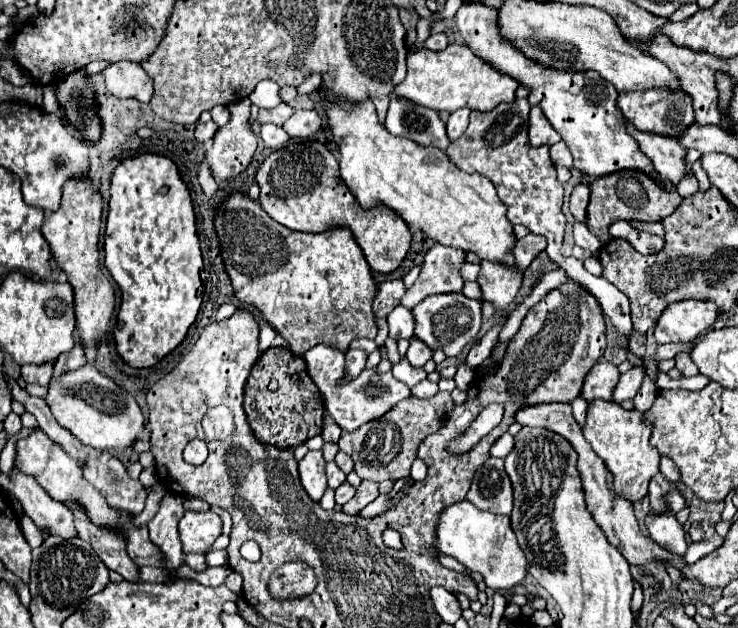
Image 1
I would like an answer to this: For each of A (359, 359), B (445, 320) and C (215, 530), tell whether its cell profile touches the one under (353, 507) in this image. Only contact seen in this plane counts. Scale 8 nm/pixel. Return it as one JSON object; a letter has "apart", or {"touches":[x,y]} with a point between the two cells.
{"A":"apart","B":"apart","C":"apart"}

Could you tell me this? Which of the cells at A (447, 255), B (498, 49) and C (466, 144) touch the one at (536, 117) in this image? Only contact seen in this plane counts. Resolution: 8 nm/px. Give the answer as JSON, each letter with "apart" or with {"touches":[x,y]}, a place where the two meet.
{"A":"apart","B":{"touches":[548,120]},"C":{"touches":[528,135]}}

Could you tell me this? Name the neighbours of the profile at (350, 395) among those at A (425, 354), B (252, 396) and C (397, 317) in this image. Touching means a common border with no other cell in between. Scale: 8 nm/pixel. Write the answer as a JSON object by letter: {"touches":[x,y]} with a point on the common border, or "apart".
{"A":"apart","B":{"touches":[314,383]},"C":"apart"}

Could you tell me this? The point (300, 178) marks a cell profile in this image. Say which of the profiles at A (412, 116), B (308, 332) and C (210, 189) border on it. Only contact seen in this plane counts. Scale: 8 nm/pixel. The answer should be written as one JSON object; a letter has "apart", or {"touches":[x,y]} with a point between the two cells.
{"A":"apart","B":{"touches":[320,232]},"C":"apart"}

